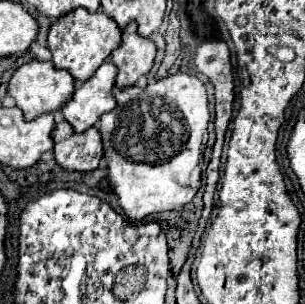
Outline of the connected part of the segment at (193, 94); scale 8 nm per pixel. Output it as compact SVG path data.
M187 73L163 77L147 87L125 87L115 93L117 107L99 119L107 177L129 221L191 203L201 187L201 159L207 143L205 85Z

